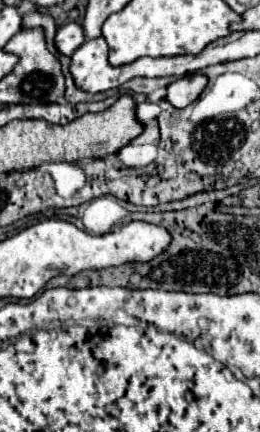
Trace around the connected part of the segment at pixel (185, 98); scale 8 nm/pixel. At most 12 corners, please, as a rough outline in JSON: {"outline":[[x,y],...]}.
{"outline":[[202,73],[180,77],[168,87],[174,107],[194,103],[208,85]]}

